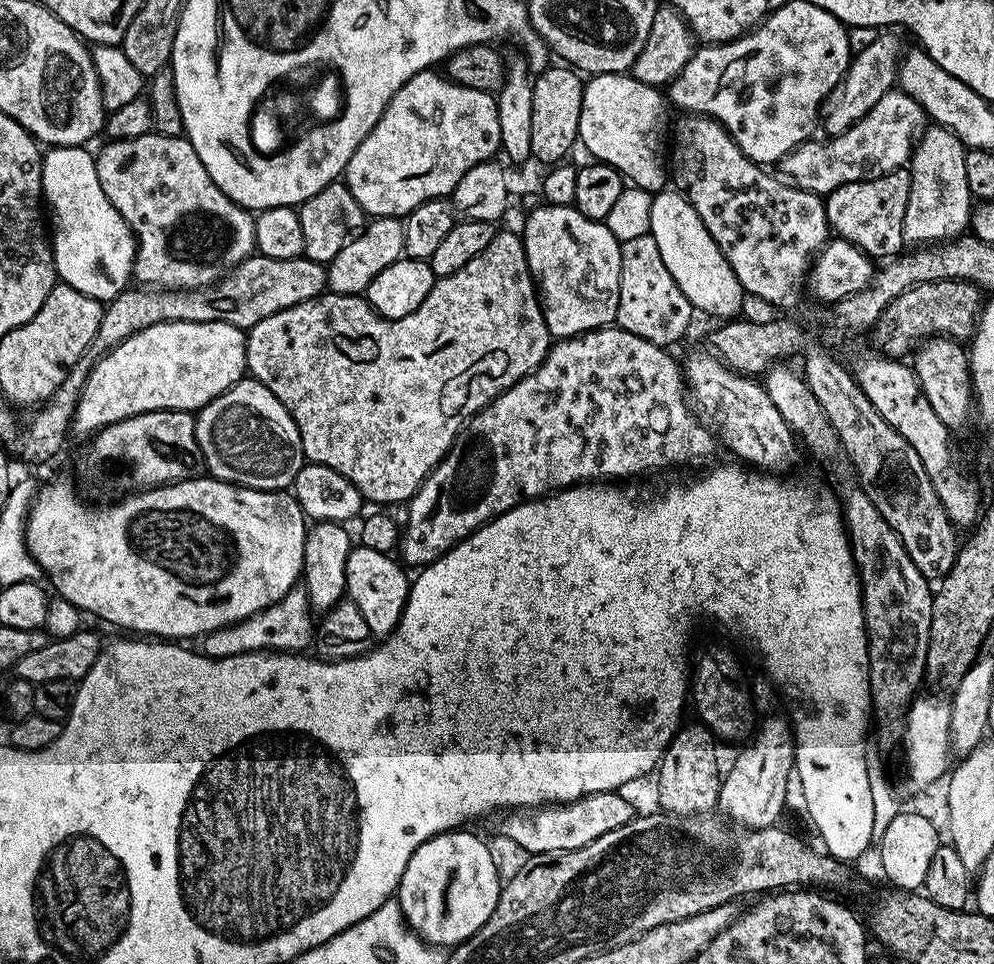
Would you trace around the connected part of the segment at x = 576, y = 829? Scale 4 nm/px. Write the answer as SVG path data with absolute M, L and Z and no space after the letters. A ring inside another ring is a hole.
M620 790L599 792L571 800L568 804L508 810L497 819L501 820L496 824L496 832L505 836L510 843L525 848L525 853L528 854L578 850L582 846L590 846L594 838L602 838L602 834L610 834L610 830L626 826L637 815L638 809L623 796L624 794Z

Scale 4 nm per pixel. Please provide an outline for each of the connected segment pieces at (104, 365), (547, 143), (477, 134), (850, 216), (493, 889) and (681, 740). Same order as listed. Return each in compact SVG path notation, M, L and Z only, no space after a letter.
M179 320L146 326L146 330L126 338L93 363L84 389L80 392L80 401L76 403L76 412L72 415L71 431L88 438L108 424L122 422L143 412L174 410L195 413L228 388L233 388L239 380L245 379L247 366L245 329L233 324L221 320L214 322Z
M549 66L545 72L539 73L531 81L532 93L534 94L534 115L530 118L530 150L531 159L541 160L544 166L555 166L565 159L564 156L572 147L578 144L578 118L582 114L582 94L584 93L585 81L579 71L568 66Z
M429 70L414 74L414 78L410 78L410 82L403 84L398 94L390 98L382 118L378 118L374 130L362 138L358 150L354 150L350 162L344 167L342 180L350 194L354 194L354 202L358 202L369 217L403 218L414 210L414 206L422 206L422 202L451 197L466 170L491 161L495 157L492 155L500 151L495 95L470 90L448 79L447 75L440 73L439 76L436 70Z
M907 167L897 168L896 171L885 172L873 180L859 180L838 186L838 190L834 190L824 200L829 229L839 239L850 242L869 258L895 257L906 244L904 219L908 201L908 174Z
M472 830L443 832L418 846L406 862L398 899L408 927L433 946L455 946L468 940L494 914L502 887L492 852Z
M699 722L685 723L676 729L674 738L669 742L660 759L656 776L656 796L660 799L659 807L669 812L671 816L706 816L717 811L720 802L720 782L722 779L722 764L716 761L716 735L708 727Z

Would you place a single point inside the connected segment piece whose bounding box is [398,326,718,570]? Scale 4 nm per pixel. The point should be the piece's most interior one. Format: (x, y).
(604, 405)

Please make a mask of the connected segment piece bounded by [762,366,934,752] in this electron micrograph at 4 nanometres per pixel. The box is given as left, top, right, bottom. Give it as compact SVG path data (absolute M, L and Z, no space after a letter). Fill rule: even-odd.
M773 366L768 369L763 377L764 389L770 394L770 402L778 406L778 414L786 418L793 433L824 463L830 479L836 483L835 493L838 495L842 515L848 529L848 540L852 543L852 560L856 563L856 570L862 585L864 598L864 628L868 631L868 694L870 708L874 713L874 736L876 732L876 744L884 752L892 752L901 747L904 734L904 721L908 714L908 708L916 699L924 684L924 667L926 666L926 654L930 642L930 618L932 617L932 598L934 595L933 585L910 562L910 554L902 546L902 538L894 534L890 522L882 518L878 506L870 502L866 490L862 490L860 479L856 477L856 471L844 448L840 445L838 434L828 416L818 406L818 398L808 389L803 375L799 371L791 372L784 366Z

